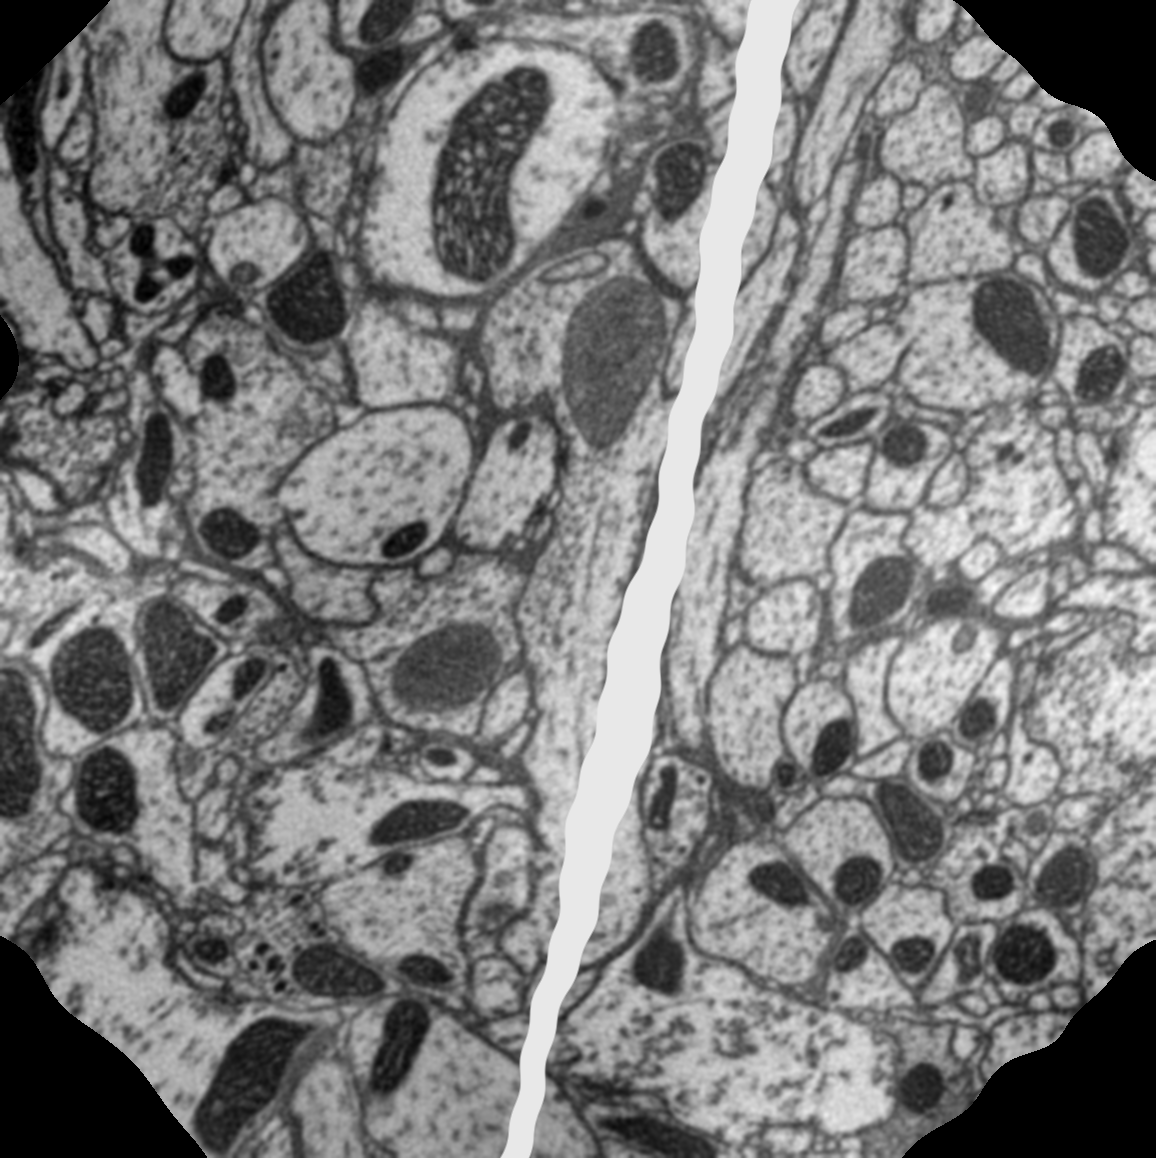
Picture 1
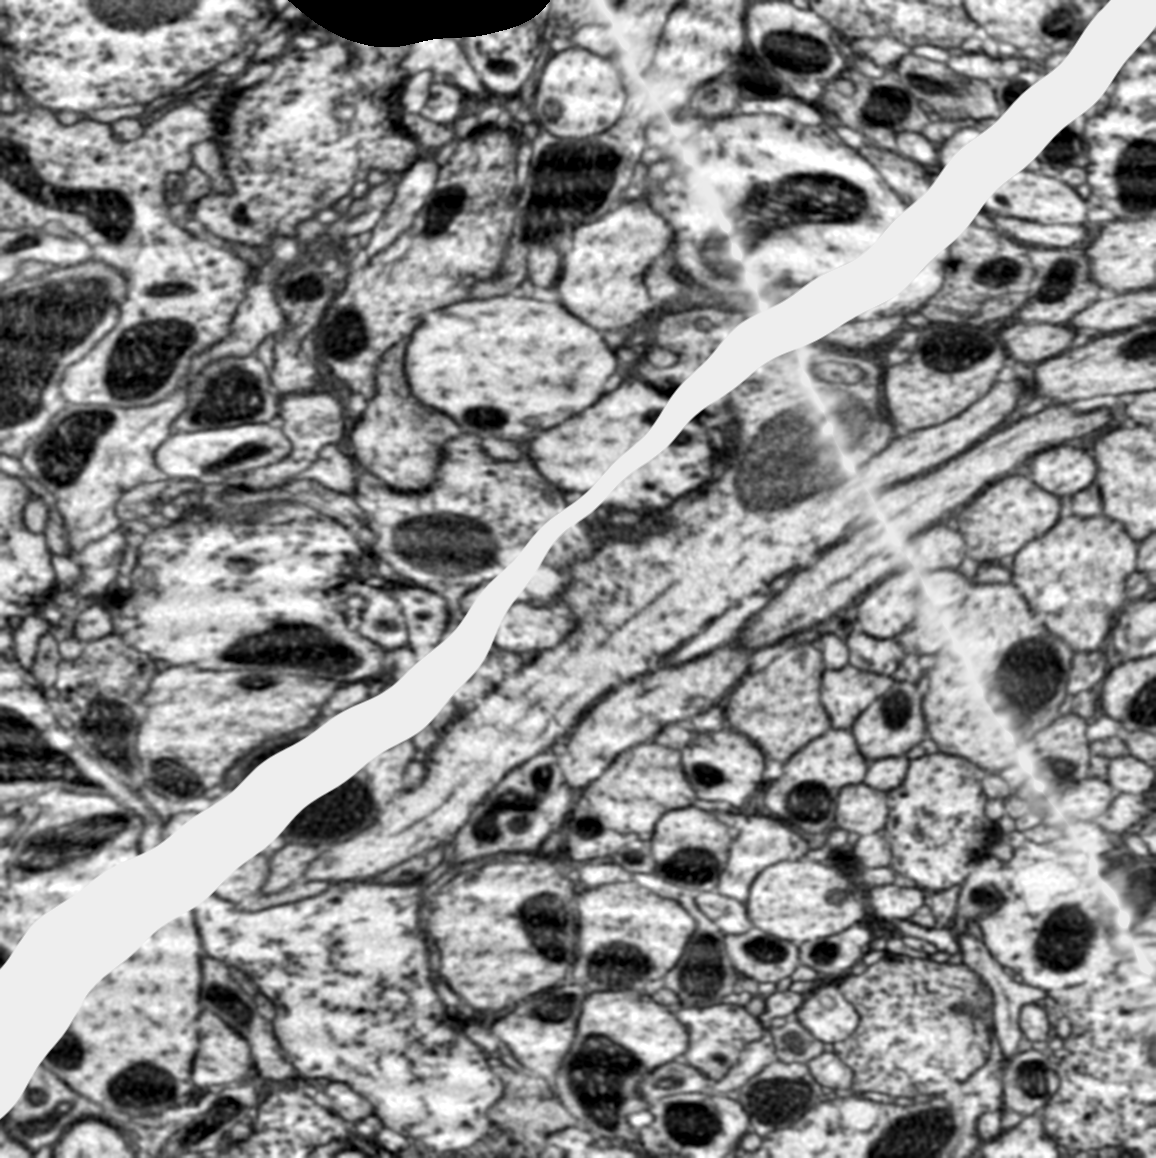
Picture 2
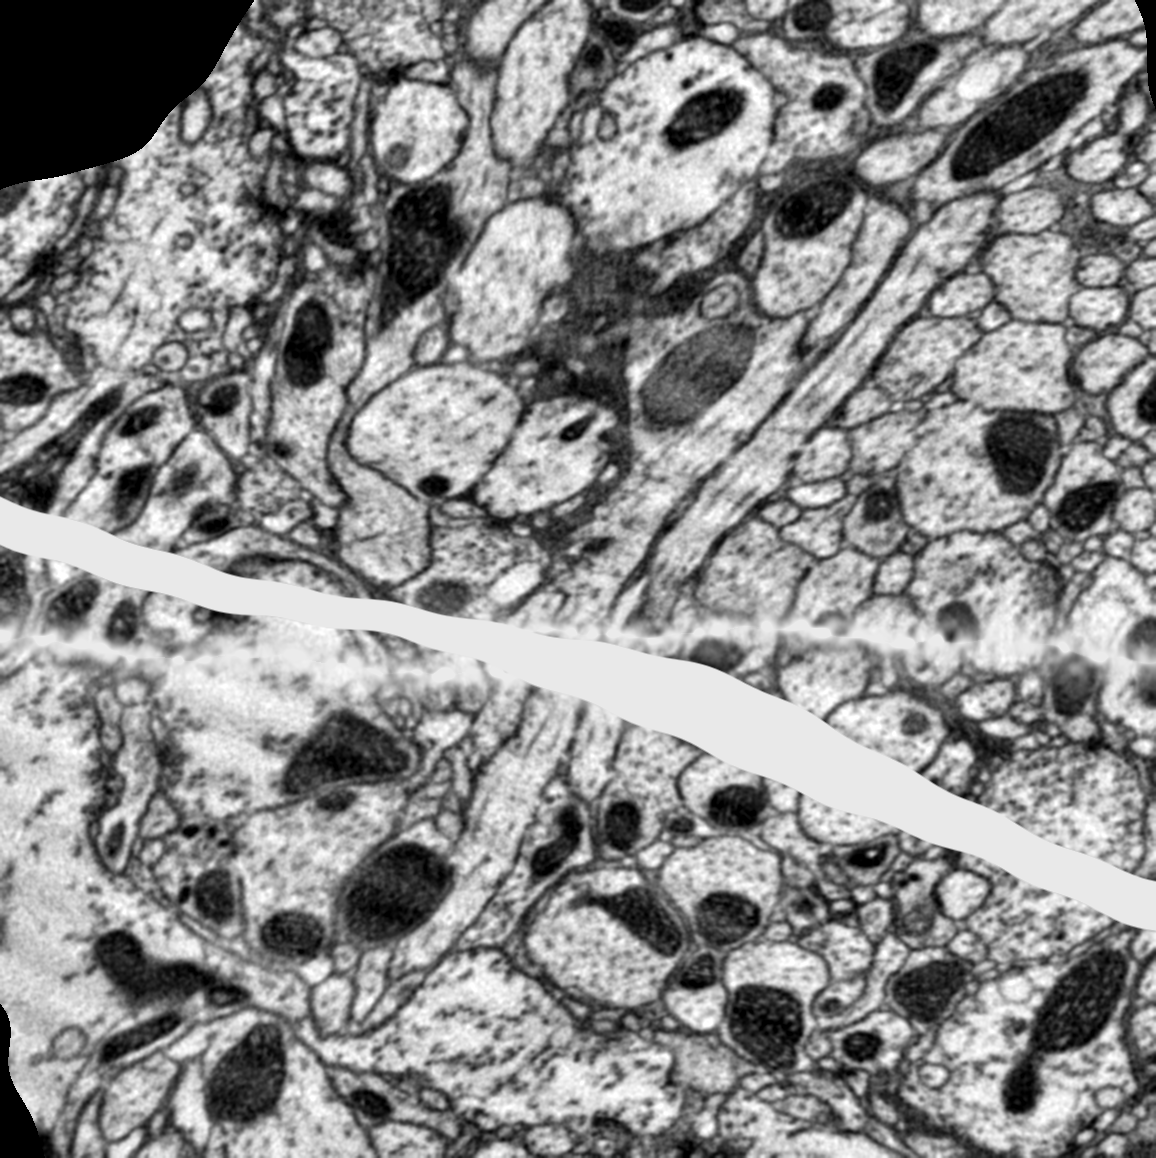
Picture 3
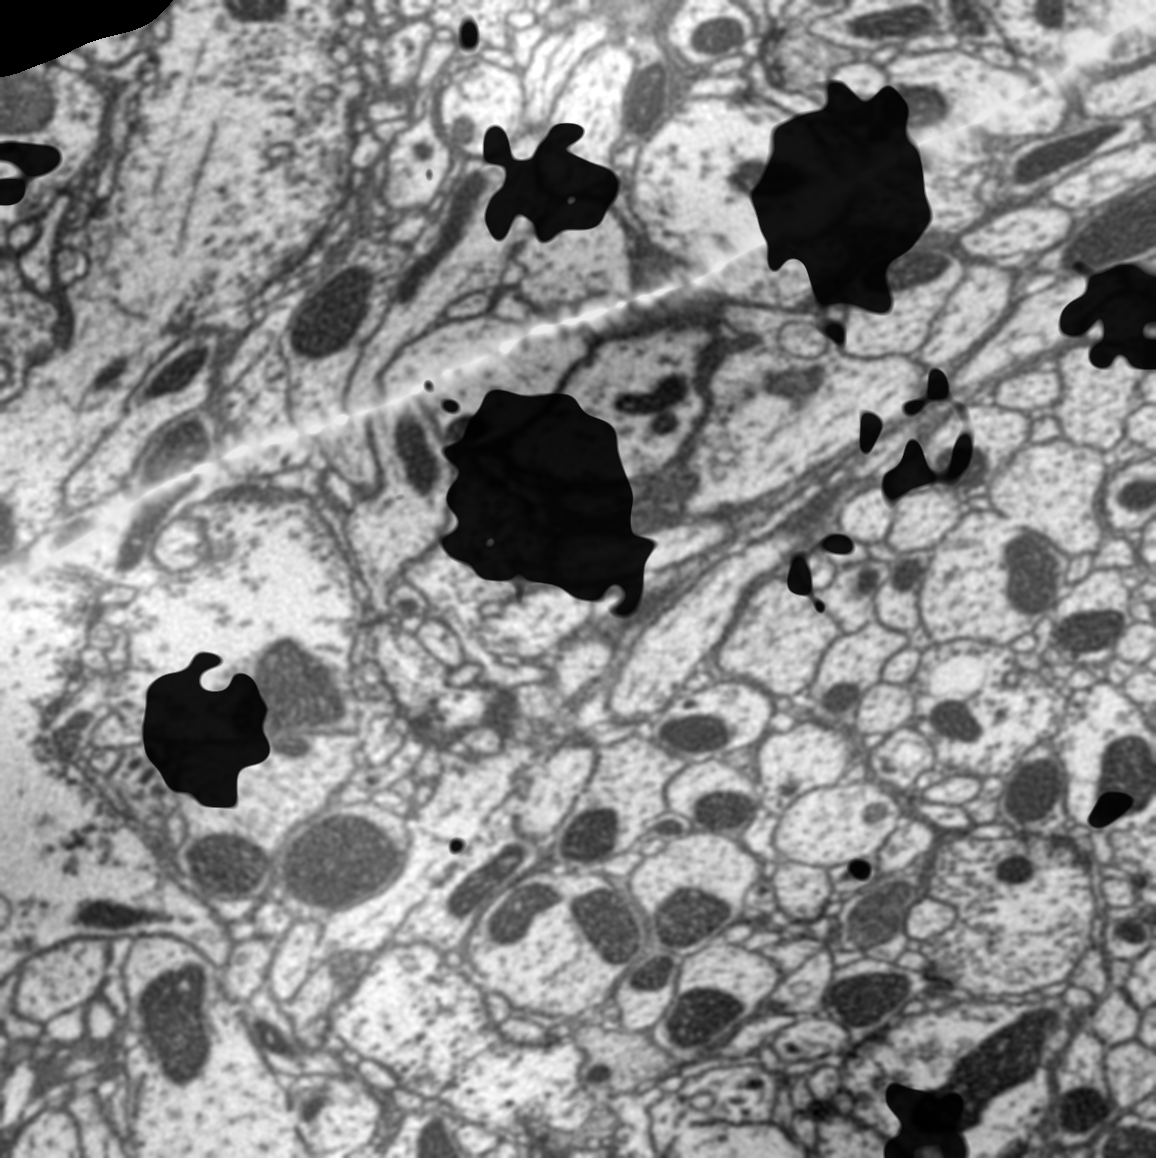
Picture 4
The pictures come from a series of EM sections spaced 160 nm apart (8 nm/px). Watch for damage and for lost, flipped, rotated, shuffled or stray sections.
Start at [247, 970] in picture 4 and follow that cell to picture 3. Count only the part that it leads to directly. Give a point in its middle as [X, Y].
[332, 1001]

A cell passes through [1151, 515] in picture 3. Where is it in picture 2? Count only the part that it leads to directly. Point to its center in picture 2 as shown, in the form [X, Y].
[1091, 798]

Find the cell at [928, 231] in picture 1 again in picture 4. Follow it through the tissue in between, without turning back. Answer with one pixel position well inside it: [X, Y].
[1049, 486]

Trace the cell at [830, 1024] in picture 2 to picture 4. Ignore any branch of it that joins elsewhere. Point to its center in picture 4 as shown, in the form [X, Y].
[927, 917]

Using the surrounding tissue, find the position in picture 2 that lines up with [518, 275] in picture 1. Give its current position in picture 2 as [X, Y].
[742, 312]

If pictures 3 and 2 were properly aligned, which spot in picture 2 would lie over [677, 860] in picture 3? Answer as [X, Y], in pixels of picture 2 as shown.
[612, 892]

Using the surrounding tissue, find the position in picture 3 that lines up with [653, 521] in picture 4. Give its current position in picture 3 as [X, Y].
[608, 515]

